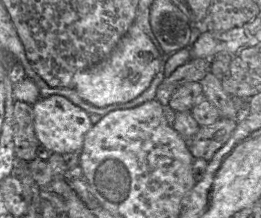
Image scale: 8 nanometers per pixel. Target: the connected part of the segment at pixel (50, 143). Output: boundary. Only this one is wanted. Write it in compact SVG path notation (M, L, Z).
M52 95L40 98L32 105L34 130L40 144L52 153L79 153L84 137L93 126L89 114L63 96Z

